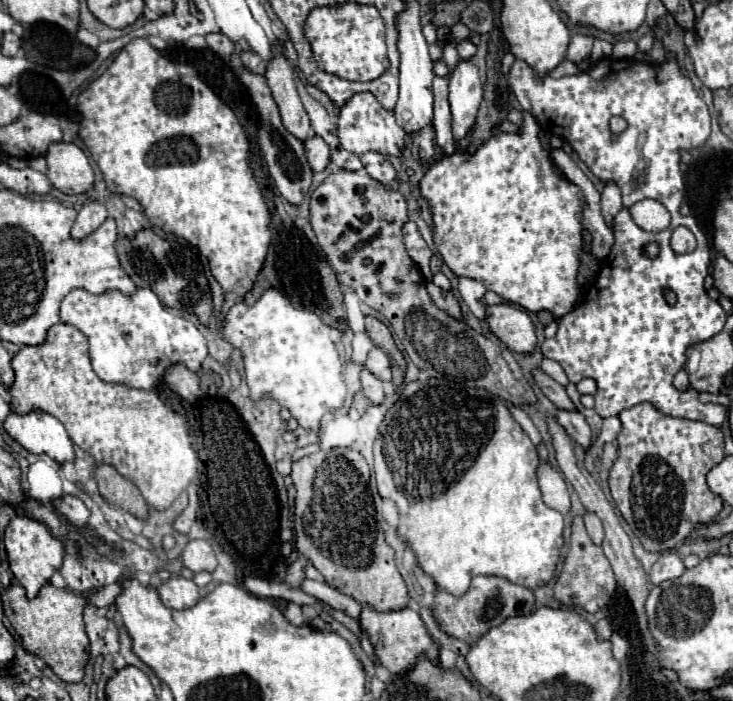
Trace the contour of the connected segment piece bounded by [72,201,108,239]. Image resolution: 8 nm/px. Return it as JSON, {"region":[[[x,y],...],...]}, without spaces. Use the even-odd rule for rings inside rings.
{"region":[[[96,201],[86,203],[82,207],[82,219],[76,221],[74,227],[72,227],[74,239],[80,239],[80,237],[90,235],[94,229],[98,229],[104,223],[106,215],[108,215],[108,211],[106,211],[106,207],[102,203],[96,203]]]}

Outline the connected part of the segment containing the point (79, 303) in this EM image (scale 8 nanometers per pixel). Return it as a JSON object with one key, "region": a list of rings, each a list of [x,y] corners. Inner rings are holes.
{"region":[[[72,289],[60,305],[60,321],[82,331],[90,343],[90,361],[100,379],[128,387],[156,391],[170,365],[182,363],[198,371],[208,357],[204,335],[198,327],[162,307],[150,289],[136,289],[132,295],[104,291],[94,295],[86,289]]]}

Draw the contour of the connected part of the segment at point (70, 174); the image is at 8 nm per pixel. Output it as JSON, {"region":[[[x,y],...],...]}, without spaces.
{"region":[[[52,143],[48,153],[48,179],[68,195],[86,193],[94,185],[94,171],[80,147],[74,143]]]}

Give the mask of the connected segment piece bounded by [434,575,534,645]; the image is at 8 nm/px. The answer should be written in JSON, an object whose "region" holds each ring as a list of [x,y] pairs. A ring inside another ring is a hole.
{"region":[[[480,575],[472,579],[472,585],[464,597],[454,597],[446,591],[438,591],[436,605],[438,607],[434,615],[438,617],[442,629],[456,639],[466,641],[468,645],[474,645],[488,629],[500,625],[504,619],[514,615],[528,615],[534,607],[534,593],[522,585],[510,583],[508,579]]]}

